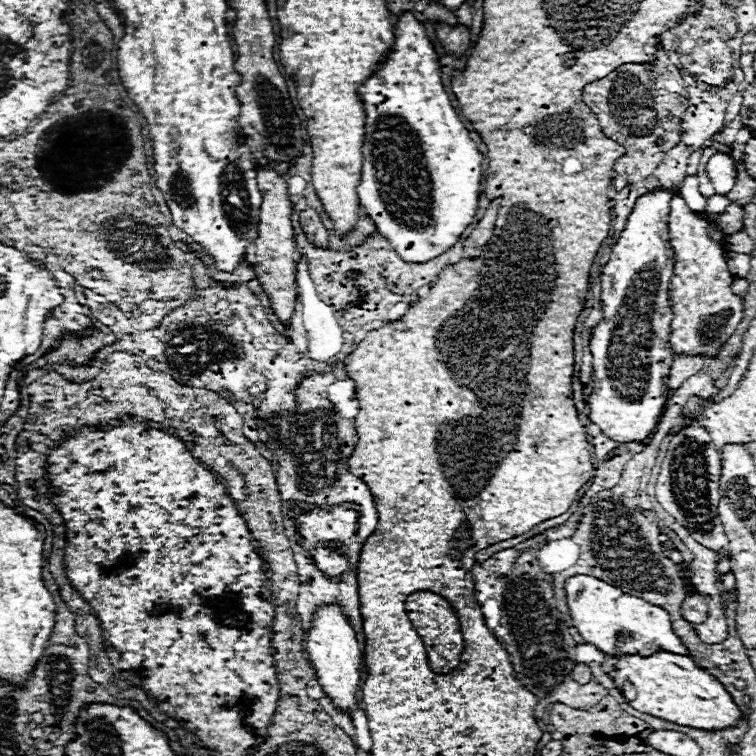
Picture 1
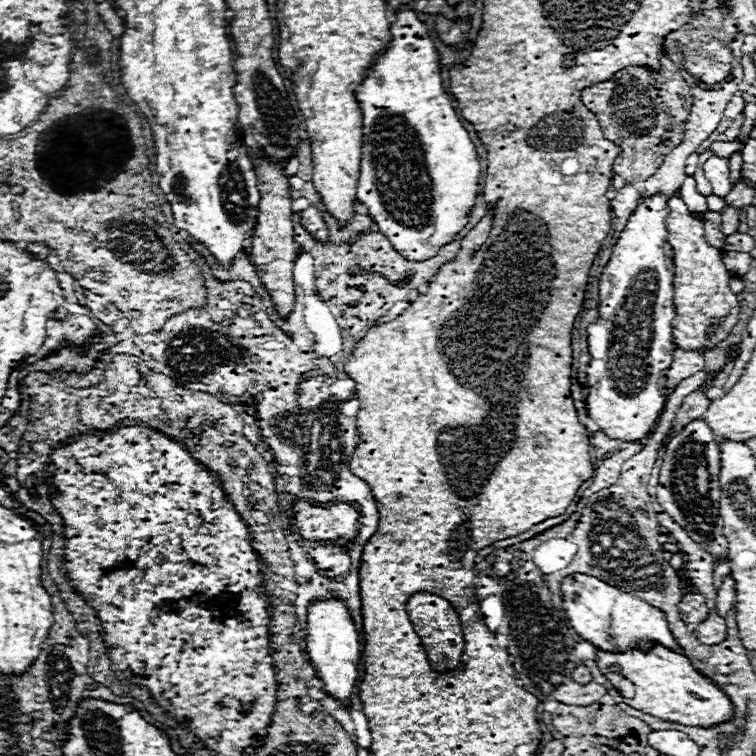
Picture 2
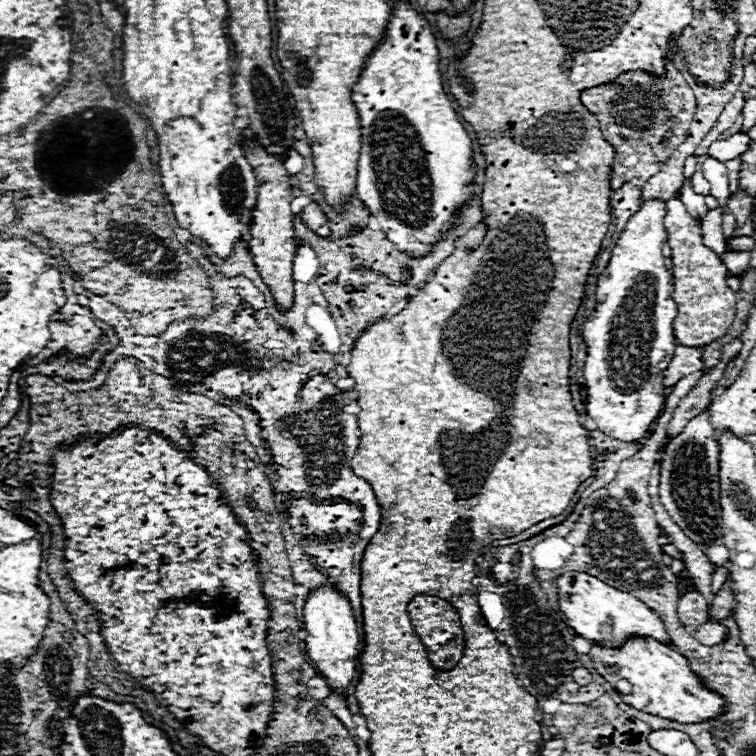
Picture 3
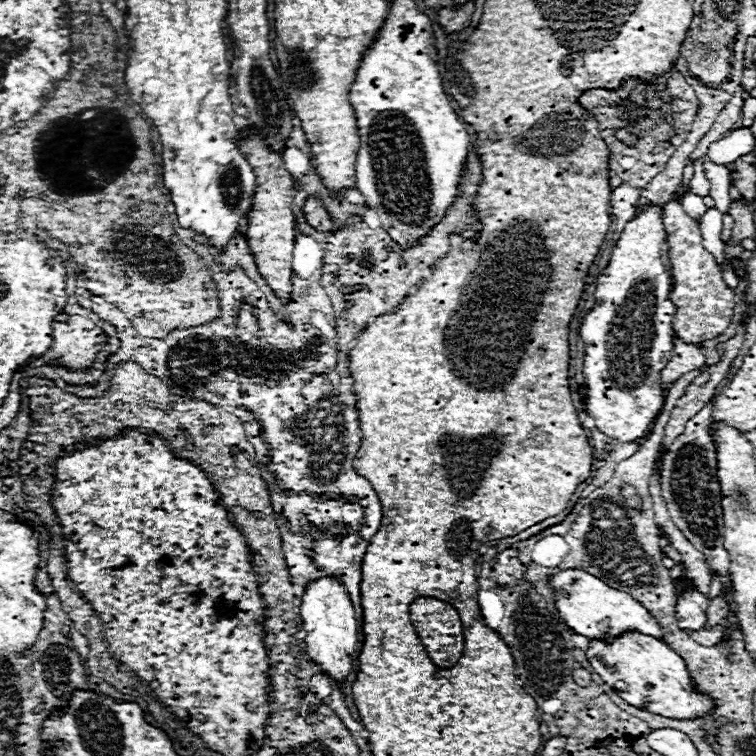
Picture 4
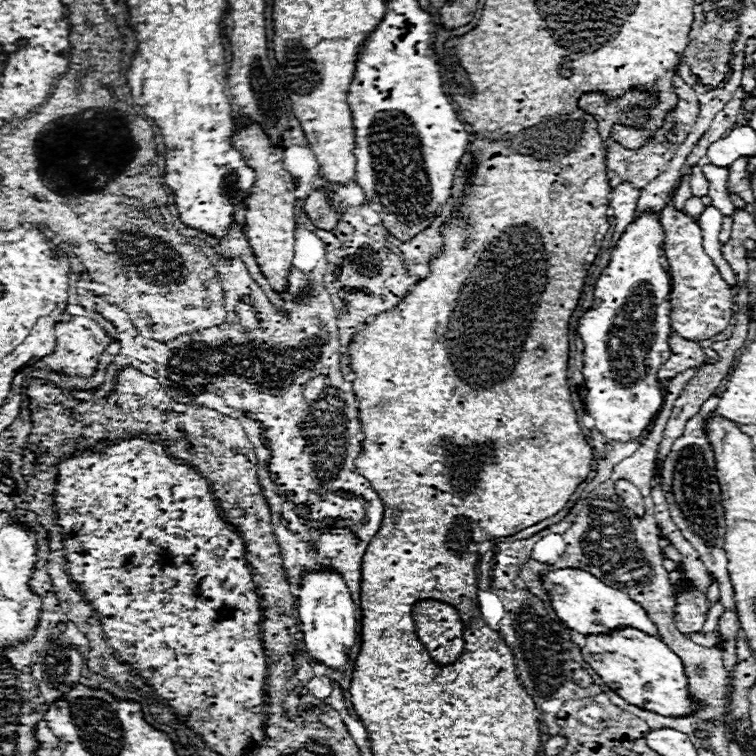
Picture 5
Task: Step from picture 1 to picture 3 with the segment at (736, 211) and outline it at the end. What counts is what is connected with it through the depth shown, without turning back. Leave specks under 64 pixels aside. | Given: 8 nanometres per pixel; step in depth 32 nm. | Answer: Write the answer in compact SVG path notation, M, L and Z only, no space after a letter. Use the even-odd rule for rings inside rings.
M726 208L722 214L722 234L730 238L734 234L734 228L736 228L736 216Z

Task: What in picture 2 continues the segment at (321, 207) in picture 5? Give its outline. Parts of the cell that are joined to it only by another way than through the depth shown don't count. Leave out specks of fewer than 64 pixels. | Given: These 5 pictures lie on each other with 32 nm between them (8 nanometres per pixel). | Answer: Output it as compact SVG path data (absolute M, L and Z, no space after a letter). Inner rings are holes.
M308 206L306 210L300 212L300 224L310 232L310 236L318 242L326 242L330 232L322 220L322 214L314 208L314 206Z

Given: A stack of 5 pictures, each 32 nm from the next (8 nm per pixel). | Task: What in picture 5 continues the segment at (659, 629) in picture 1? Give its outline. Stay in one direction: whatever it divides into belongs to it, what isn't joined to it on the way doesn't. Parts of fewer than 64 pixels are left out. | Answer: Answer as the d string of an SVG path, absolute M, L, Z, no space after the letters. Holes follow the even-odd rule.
M564 568L556 572L546 572L542 576L542 584L550 592L550 604L556 610L556 616L578 634L586 636L614 632L614 628L638 628L640 632L650 632L650 636L658 636L656 624L648 618L646 610L642 610L640 604L636 604L626 592L606 586L600 578L584 570Z

